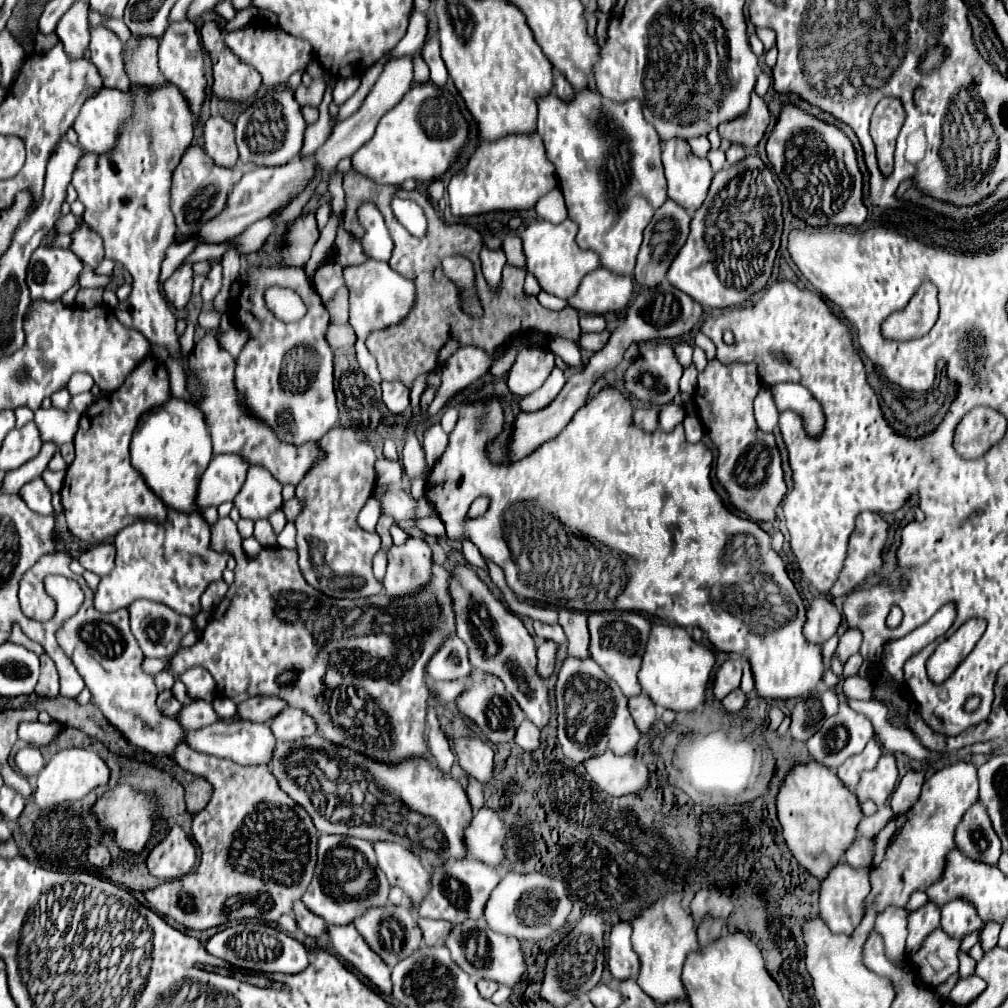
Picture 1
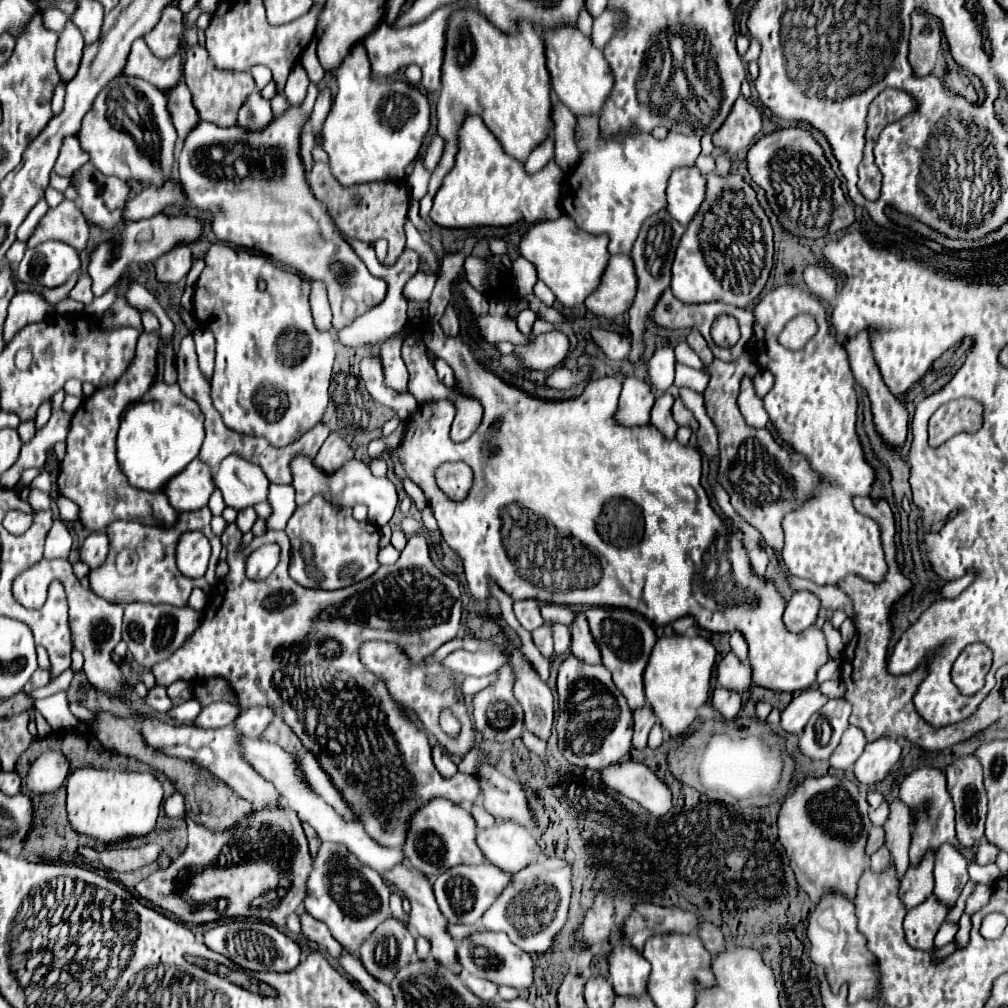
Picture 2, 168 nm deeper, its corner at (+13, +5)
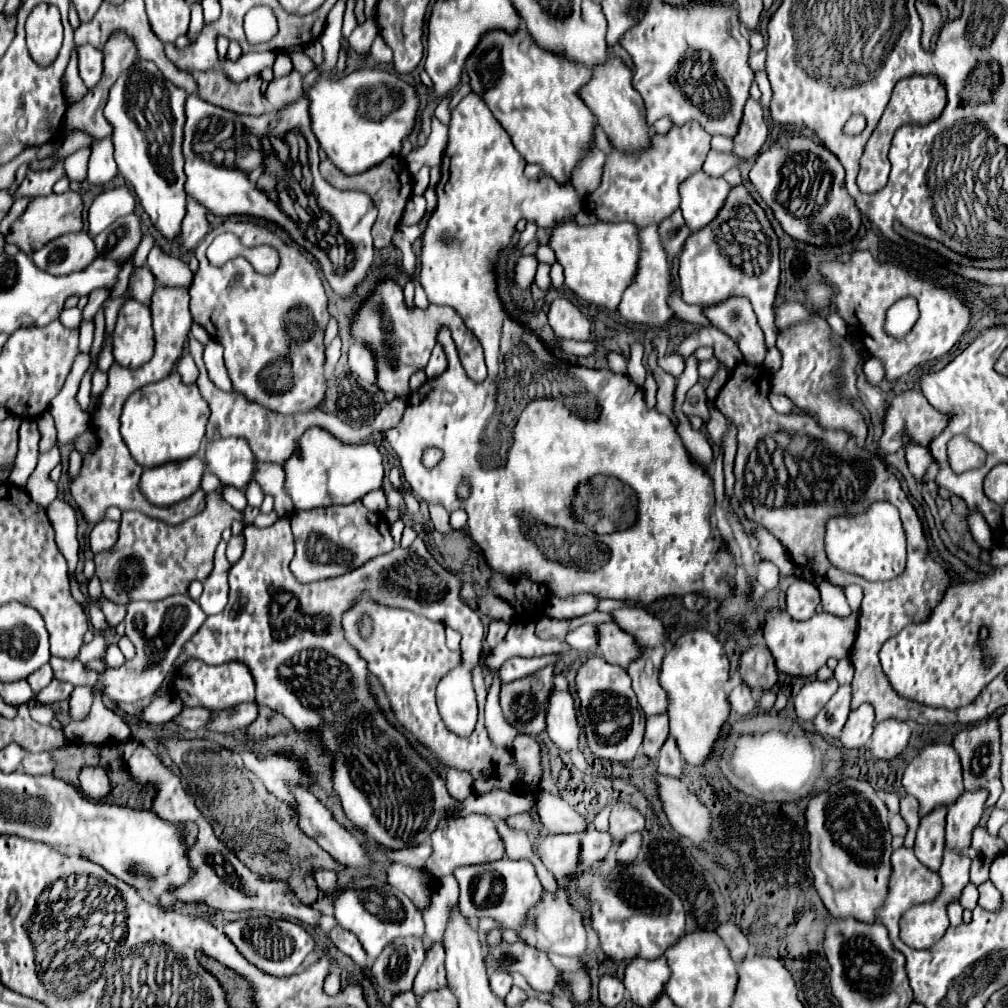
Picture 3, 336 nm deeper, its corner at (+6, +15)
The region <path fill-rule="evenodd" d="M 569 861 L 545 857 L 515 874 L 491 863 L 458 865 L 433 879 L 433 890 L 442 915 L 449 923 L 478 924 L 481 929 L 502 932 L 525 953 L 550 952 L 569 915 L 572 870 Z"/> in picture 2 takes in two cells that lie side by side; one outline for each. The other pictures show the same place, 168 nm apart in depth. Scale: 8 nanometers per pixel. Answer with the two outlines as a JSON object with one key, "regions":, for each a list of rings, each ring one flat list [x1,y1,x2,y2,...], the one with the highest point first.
{"regions":[[[545,857,529,864,515,874,502,895,489,906,479,922,481,929,502,932,513,945,525,953,543,955,550,952,569,915,572,870,569,861,558,857]],[[491,863,476,866,458,865,436,876,432,886,438,907,442,915,447,918,448,924,479,924,489,906,493,905,509,886,510,880,512,880,512,873,503,871]]]}

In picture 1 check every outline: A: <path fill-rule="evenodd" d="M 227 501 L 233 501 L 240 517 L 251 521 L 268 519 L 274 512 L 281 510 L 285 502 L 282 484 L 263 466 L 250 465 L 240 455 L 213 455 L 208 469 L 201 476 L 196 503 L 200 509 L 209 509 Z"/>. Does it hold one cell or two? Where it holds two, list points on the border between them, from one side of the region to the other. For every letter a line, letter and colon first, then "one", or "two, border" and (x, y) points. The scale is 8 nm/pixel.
A: two, border (250, 465), (243, 483), (233, 501)

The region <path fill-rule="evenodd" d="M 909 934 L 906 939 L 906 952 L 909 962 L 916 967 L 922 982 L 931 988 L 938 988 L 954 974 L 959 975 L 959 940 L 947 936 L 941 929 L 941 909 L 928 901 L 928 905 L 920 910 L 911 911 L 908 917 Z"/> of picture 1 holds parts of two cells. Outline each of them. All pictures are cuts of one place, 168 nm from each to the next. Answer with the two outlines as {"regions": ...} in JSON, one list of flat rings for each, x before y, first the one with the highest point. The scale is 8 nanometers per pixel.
{"regions":[[[928,901,920,910,911,911,908,917,909,934,906,939,907,958,913,957,932,931,941,929,941,909]],[[942,929,932,931,926,937,922,948,913,954,909,962,916,967,922,982,931,988,938,988,954,974,959,975,959,940,947,936]]]}

